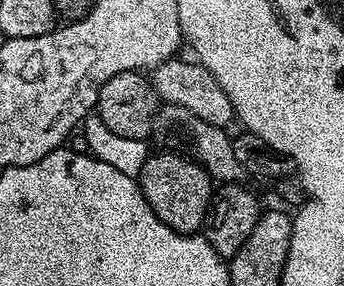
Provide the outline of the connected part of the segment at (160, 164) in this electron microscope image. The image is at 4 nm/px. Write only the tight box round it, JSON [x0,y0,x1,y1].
[139,152,215,235]

